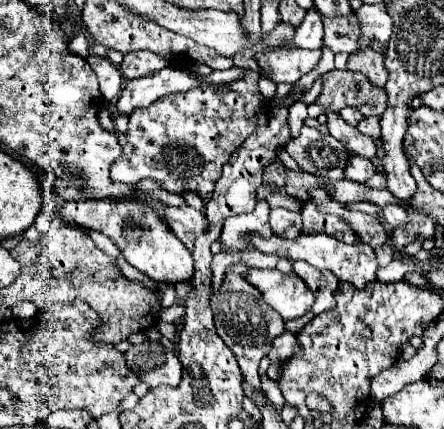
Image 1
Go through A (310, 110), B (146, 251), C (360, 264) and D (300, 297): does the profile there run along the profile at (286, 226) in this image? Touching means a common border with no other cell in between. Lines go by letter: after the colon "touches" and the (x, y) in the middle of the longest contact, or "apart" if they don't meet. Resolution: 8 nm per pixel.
A: apart
B: apart
C: touches (286, 237)
D: apart

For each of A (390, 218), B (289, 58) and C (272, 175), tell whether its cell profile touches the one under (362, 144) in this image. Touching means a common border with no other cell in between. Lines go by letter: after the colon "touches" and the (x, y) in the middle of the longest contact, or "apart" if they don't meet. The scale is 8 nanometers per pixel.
A: apart
B: apart
C: apart

